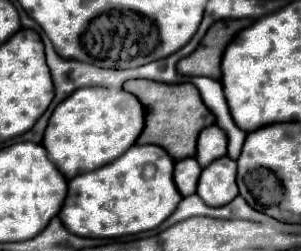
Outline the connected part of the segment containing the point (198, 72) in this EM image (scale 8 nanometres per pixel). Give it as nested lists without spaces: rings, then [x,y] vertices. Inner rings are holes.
[[[250,18],[214,22],[208,28],[206,36],[202,38],[200,46],[190,56],[178,62],[178,72],[184,76],[210,76],[220,80],[222,78],[220,62],[222,62],[224,48],[228,46],[230,38],[236,36],[238,30],[244,30],[250,24],[252,24]]]

